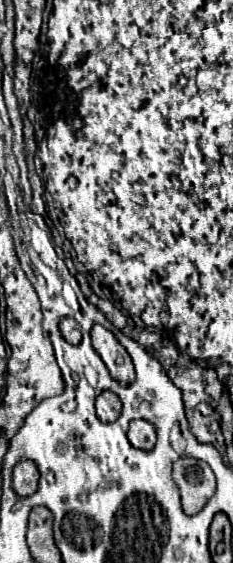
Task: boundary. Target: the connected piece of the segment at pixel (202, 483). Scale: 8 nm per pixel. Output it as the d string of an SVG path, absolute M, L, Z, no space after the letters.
M180 457L174 463L172 477L180 489L186 515L198 513L216 491L216 479L210 465L194 457Z

